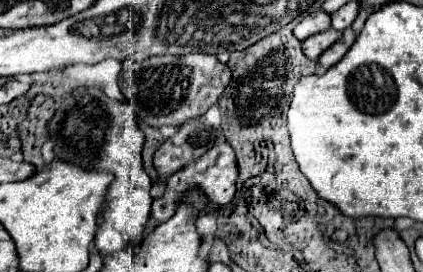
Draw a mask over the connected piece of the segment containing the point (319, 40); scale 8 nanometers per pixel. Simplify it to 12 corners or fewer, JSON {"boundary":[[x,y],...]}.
{"boundary":[[335,29],[303,41],[303,55],[317,59],[341,37]]}

